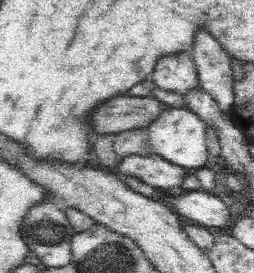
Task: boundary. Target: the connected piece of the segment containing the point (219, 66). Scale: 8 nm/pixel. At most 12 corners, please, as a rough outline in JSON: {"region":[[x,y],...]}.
{"region":[[198,31],[198,83],[226,113],[234,104],[231,56]]}

